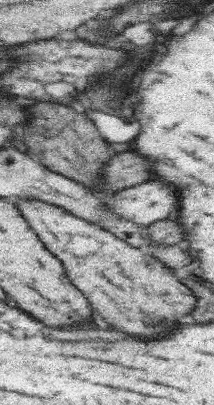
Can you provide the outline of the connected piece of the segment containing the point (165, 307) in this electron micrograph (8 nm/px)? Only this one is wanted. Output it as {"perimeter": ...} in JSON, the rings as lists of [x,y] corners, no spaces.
{"perimeter":[[[19,197],[18,208],[46,247],[64,262],[72,283],[115,328],[157,338],[175,326],[177,316],[185,316],[195,308],[191,288],[181,284],[171,268],[149,256],[145,249],[135,248],[101,225],[47,201]]]}

